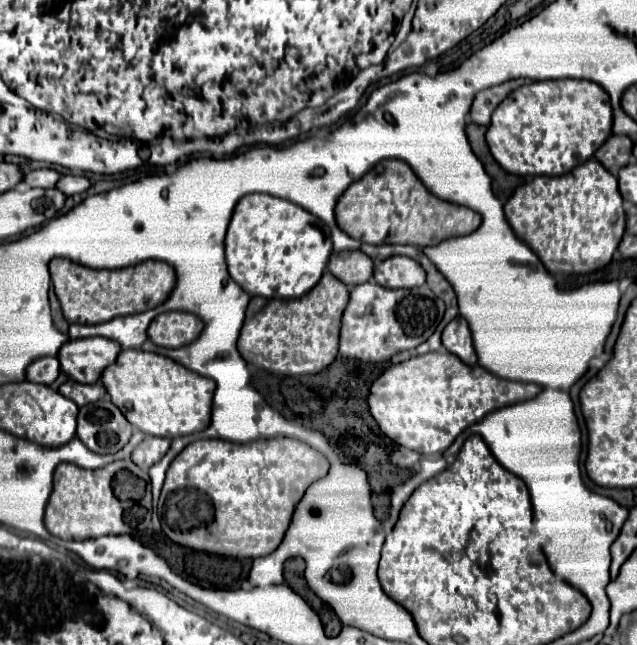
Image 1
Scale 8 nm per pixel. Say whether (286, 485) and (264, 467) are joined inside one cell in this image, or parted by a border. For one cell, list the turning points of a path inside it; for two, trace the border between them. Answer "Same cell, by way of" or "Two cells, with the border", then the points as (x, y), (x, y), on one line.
Same cell, by way of (276, 471)

